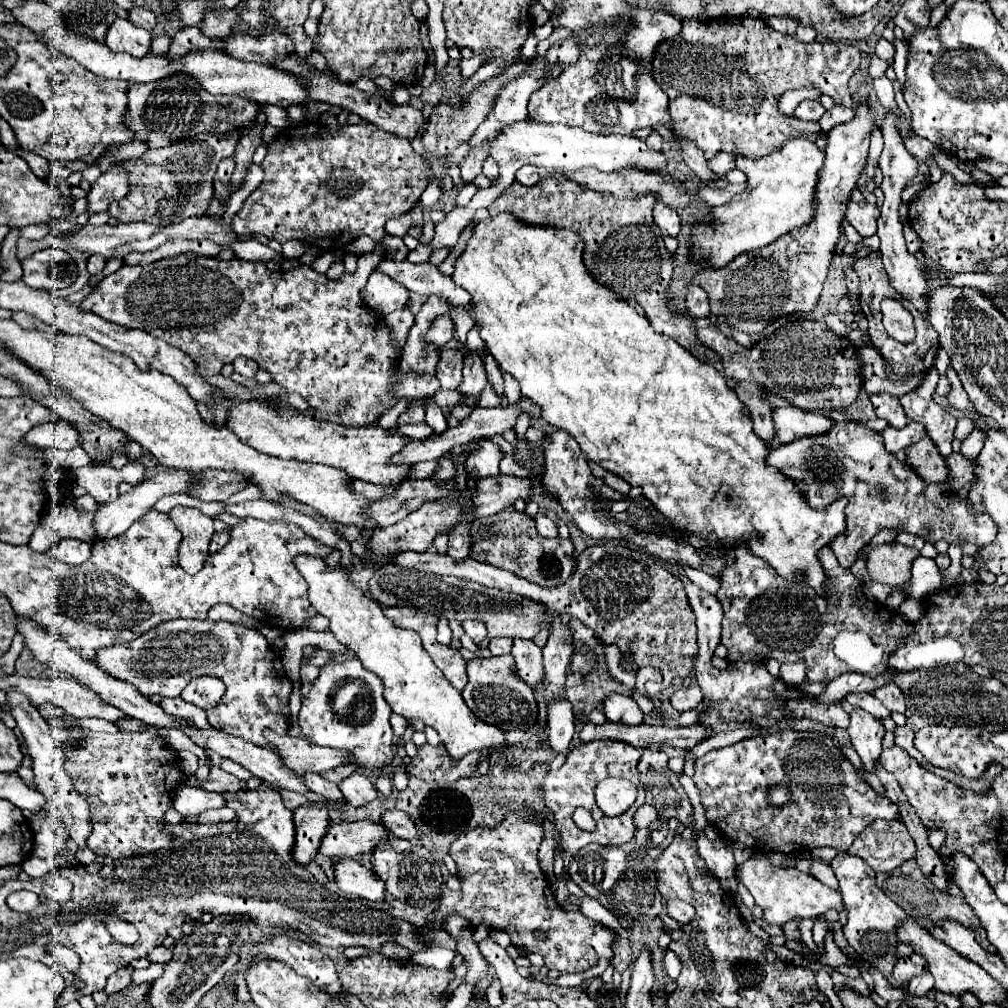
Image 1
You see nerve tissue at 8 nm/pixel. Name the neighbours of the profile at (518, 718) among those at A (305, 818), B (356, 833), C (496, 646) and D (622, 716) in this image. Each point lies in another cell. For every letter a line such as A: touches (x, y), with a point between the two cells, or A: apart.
A: apart
B: apart
C: touches (502, 655)
D: apart

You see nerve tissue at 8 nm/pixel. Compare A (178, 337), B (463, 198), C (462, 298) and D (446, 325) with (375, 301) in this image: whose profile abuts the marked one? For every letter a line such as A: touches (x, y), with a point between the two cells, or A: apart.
A: touches (365, 302)
B: apart
C: touches (393, 279)
D: apart

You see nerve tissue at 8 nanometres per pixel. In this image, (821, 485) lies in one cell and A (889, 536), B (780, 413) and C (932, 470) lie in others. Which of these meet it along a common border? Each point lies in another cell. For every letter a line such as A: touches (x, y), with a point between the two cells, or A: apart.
A: touches (883, 529)
B: touches (810, 435)
C: touches (912, 469)

